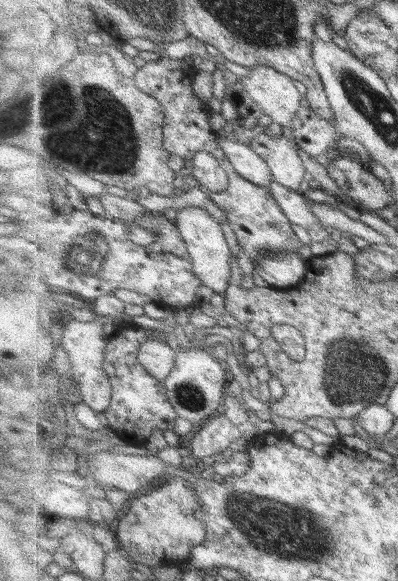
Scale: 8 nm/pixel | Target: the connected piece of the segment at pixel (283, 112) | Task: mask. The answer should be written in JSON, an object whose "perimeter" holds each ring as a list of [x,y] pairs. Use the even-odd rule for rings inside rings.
{"perimeter":[[[261,65],[250,68],[249,76],[239,78],[249,93],[255,98],[255,102],[261,107],[265,115],[271,116],[275,123],[281,126],[291,127],[295,122],[295,116],[301,108],[306,105],[306,91],[296,78],[289,77],[289,74],[281,73],[281,70]]]}

